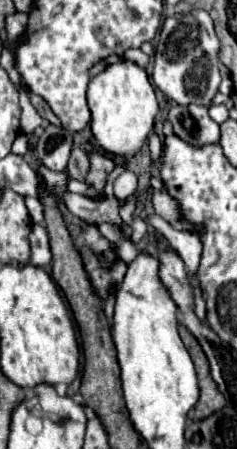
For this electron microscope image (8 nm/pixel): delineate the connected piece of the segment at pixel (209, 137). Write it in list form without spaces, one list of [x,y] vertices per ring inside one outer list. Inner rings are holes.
[[[176,104],[170,108],[168,120],[174,134],[194,146],[204,146],[220,140],[220,126],[208,116],[204,106],[190,104],[184,108]]]

